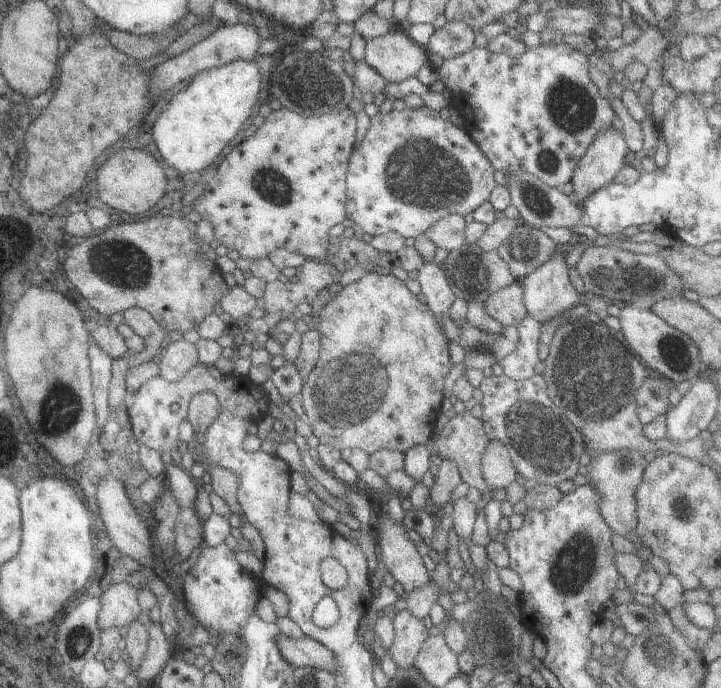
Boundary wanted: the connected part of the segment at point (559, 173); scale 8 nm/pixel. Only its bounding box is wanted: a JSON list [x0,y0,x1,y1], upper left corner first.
[435,39,614,186]

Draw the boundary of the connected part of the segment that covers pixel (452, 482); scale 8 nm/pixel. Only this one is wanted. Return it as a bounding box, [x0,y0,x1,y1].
[429,458,461,513]

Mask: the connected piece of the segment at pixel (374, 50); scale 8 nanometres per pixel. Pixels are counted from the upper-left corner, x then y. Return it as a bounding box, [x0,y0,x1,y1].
[363,27,427,83]

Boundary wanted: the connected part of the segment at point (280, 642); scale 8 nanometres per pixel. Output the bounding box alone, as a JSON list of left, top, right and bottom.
[276,635,336,672]

